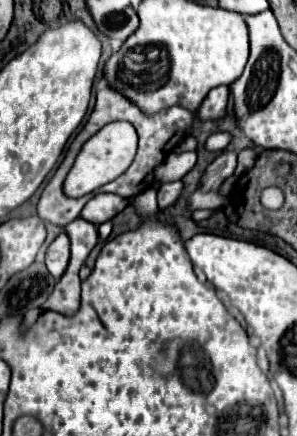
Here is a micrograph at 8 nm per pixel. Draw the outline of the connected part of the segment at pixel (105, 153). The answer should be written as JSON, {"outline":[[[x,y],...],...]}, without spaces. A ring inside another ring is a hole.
{"outline":[[[116,121],[116,123],[108,123],[106,127],[102,127],[94,137],[90,137],[80,155],[76,157],[74,167],[70,169],[66,183],[64,183],[64,193],[68,197],[82,197],[86,193],[92,193],[94,189],[102,187],[104,183],[108,183],[110,179],[120,177],[126,169],[131,165],[135,157],[138,145],[138,135],[136,129],[126,123],[126,121]]]}

